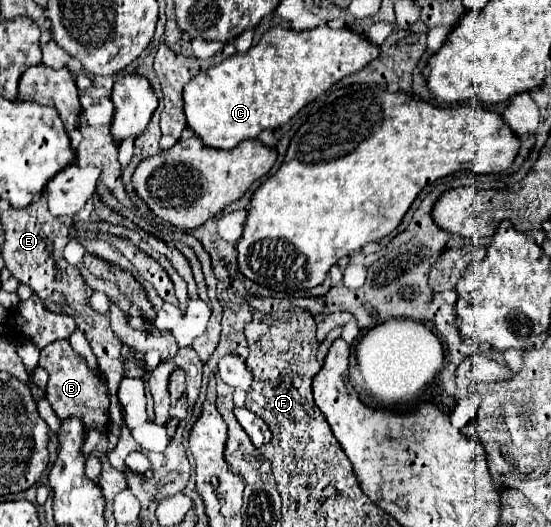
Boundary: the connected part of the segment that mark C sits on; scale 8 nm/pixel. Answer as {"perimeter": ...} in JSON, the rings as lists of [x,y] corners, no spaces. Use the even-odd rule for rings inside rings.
{"perimeter":[[[318,25],[312,31],[274,27],[244,55],[236,53],[184,87],[184,115],[188,127],[206,147],[232,149],[242,139],[254,139],[264,129],[288,123],[304,105],[320,97],[342,77],[362,69],[378,57],[378,47],[352,29]]]}

